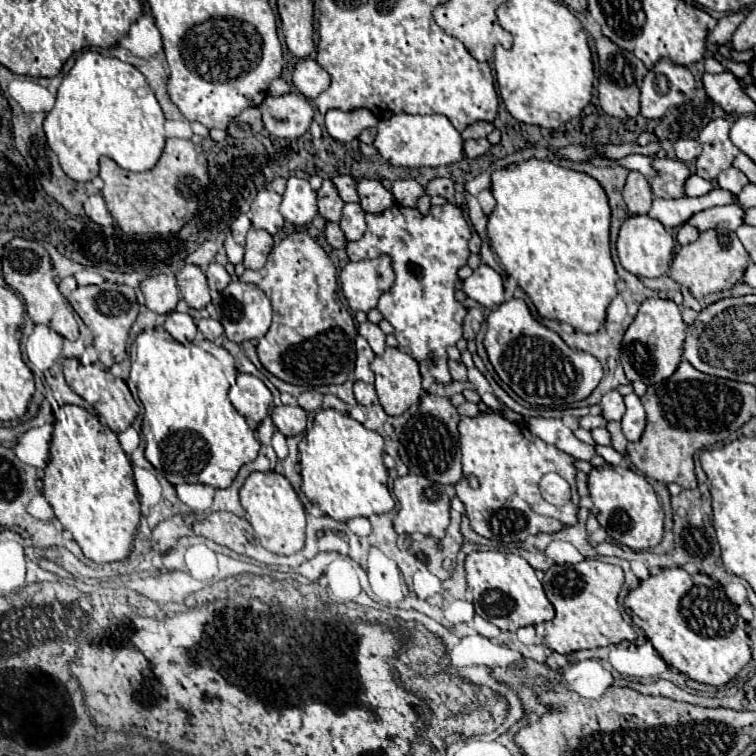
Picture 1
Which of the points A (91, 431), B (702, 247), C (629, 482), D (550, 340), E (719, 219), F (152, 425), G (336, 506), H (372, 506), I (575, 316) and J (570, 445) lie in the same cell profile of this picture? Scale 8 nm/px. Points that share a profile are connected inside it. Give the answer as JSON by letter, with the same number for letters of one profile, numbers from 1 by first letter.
{"A":1,"B":2,"C":3,"D":4,"E":5,"F":6,"G":7,"H":7,"I":8,"J":9}

